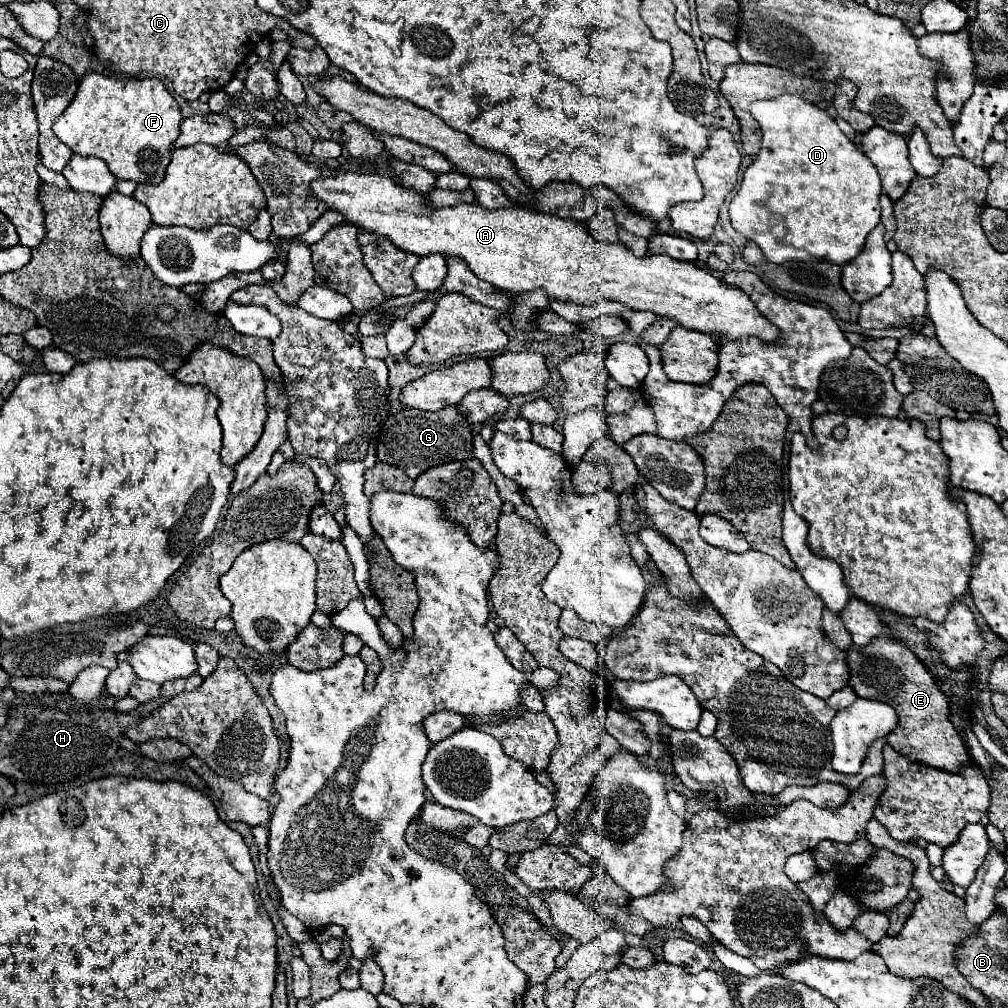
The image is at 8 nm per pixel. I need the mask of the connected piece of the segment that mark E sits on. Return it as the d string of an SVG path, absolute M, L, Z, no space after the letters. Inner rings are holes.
M878 636L864 648L852 646L848 650L848 666L850 686L858 696L886 702L896 710L900 728L888 736L888 742L896 752L908 756L910 762L920 762L946 772L956 772L970 762L968 748L952 726L946 694L940 690L926 666L912 656L912 650L890 636Z

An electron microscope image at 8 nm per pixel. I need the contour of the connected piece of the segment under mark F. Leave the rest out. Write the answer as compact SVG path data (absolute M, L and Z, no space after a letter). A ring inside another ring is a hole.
M86 72L64 114L54 122L54 134L80 156L102 158L120 180L160 184L170 164L170 150L180 136L182 112L158 78L108 78Z

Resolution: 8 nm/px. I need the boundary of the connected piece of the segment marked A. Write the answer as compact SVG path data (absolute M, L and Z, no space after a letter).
M346 170L334 172L332 176L322 176L312 180L312 194L320 198L328 206L342 214L350 224L368 234L378 234L382 238L392 240L396 248L406 250L410 254L428 256L458 256L464 258L468 268L484 282L500 288L508 294L524 294L528 290L546 290L550 300L564 300L578 306L592 306L600 298L620 302L636 312L652 312L662 318L672 318L680 326L688 330L698 330L716 338L740 340L748 336L756 336L762 342L778 342L780 328L770 324L760 312L756 312L754 302L736 286L728 286L722 278L704 270L696 262L680 262L666 256L644 256L636 258L622 242L618 244L602 244L586 234L586 224L576 220L564 220L558 216L532 212L526 208L500 208L488 210L480 204L458 204L452 208L434 208L424 202L424 194L416 194L416 190L402 188L396 178L378 172L362 172L362 170Z

